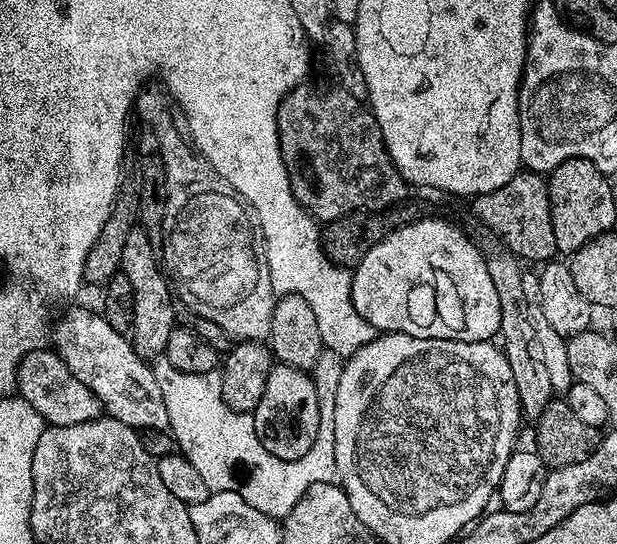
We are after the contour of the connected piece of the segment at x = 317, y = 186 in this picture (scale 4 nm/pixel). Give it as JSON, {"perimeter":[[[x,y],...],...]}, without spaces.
{"perimeter":[[[302,83],[295,86],[294,89],[282,99],[281,106],[277,112],[277,134],[281,140],[281,154],[283,155],[283,163],[287,167],[287,179],[291,183],[291,191],[295,195],[295,199],[308,213],[317,218],[318,222],[321,223],[328,223],[340,217],[346,217],[349,213],[392,210],[394,208],[392,205],[399,204],[400,201],[411,192],[411,189],[403,179],[401,172],[395,167],[395,163],[383,143],[383,135],[379,131],[379,123],[375,119],[375,115],[366,108],[362,102],[356,101],[351,95],[347,95],[345,89],[340,87],[320,89],[317,85],[309,84],[310,83]]]}

